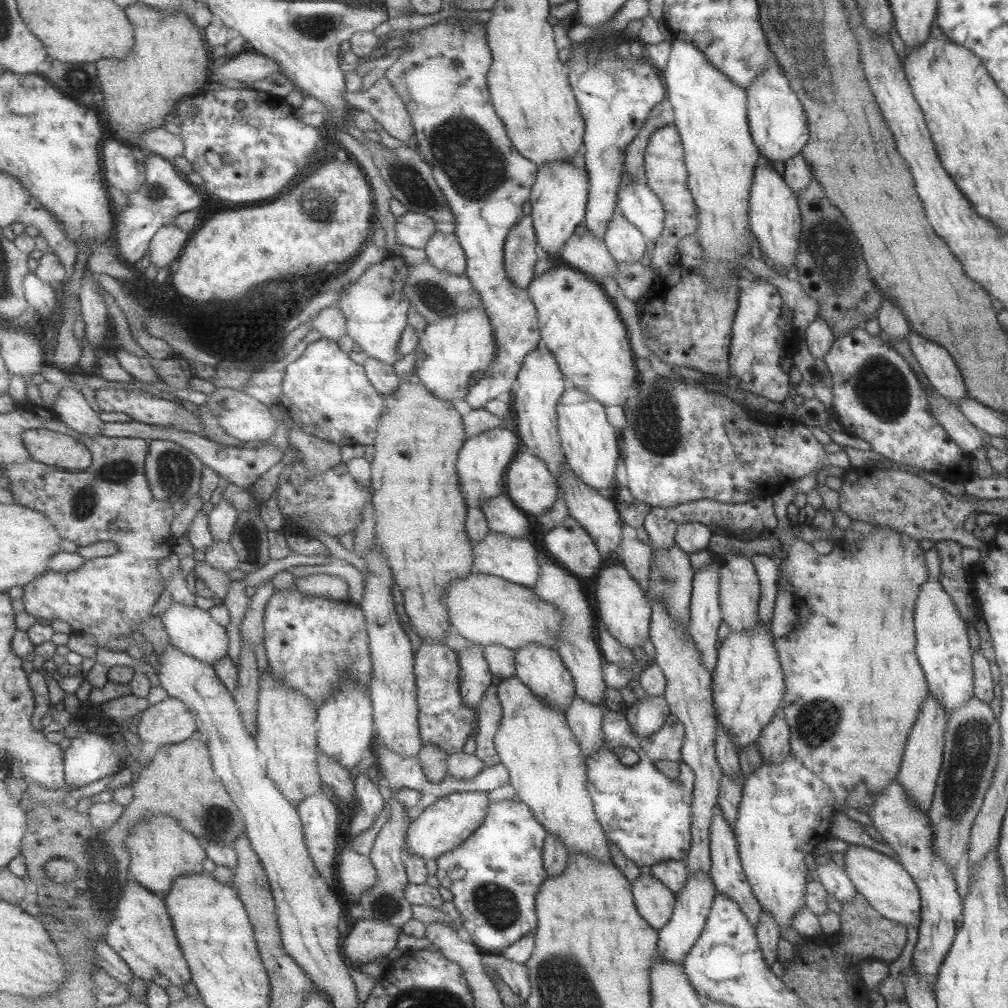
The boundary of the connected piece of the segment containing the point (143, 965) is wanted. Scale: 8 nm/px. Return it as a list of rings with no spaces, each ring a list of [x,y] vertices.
[[[133,881],[127,886],[122,902],[117,907],[117,918],[109,928],[107,941],[129,962],[138,977],[155,982],[168,991],[173,986],[186,988],[188,982],[195,982],[165,896]]]

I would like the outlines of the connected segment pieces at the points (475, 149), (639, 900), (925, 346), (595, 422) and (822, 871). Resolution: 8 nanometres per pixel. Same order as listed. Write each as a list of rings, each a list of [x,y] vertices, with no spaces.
[[[450,17],[406,35],[411,50],[385,74],[408,104],[417,128],[417,140],[408,145],[433,166],[434,176],[457,214],[457,233],[469,256],[467,274],[482,293],[497,332],[496,360],[466,398],[472,409],[514,394],[528,355],[543,339],[537,304],[530,289],[517,285],[510,276],[506,258],[510,233],[525,219],[524,206],[533,198],[540,166],[518,150],[494,105],[489,75],[495,57],[488,23],[487,29],[484,23]]]
[[[641,874],[632,885],[638,912],[659,931],[674,912],[676,894],[651,874]]]
[[[911,332],[907,339],[933,390],[945,396],[954,405],[969,396],[960,369],[946,348],[926,340],[917,332]]]
[[[568,386],[559,406],[561,435],[567,460],[584,484],[588,484],[602,496],[613,499],[617,482],[614,482],[614,468],[617,468],[619,436],[606,420],[604,405],[594,397],[582,392],[577,386]]]
[[[832,859],[823,865],[817,865],[815,876],[822,881],[828,894],[833,894],[840,903],[852,900],[857,895],[857,890],[846,871],[837,867]]]

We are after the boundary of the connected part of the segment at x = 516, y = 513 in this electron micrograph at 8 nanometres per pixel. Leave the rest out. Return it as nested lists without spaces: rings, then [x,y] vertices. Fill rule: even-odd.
[[[508,492],[487,500],[483,509],[490,520],[492,533],[512,536],[514,539],[528,539],[532,534],[529,513],[520,508]]]

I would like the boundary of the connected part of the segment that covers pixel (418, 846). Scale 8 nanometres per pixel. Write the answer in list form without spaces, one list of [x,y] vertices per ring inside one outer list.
[[[490,791],[458,792],[437,803],[429,801],[429,808],[409,828],[407,848],[411,848],[420,858],[431,861],[461,847],[486,822],[491,805],[489,793]]]

